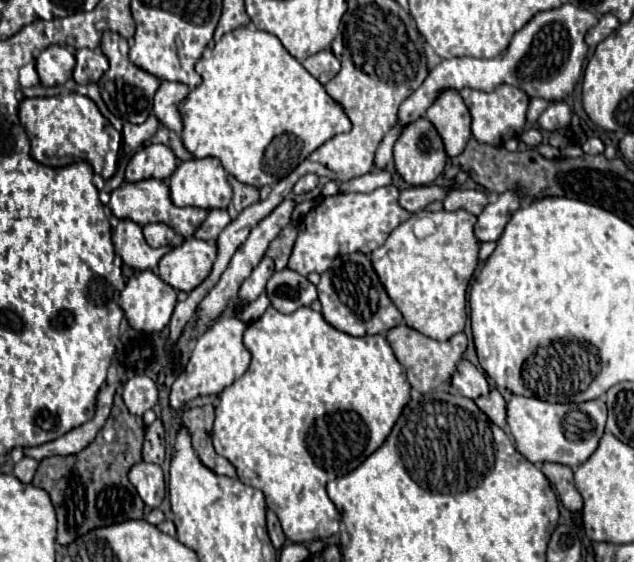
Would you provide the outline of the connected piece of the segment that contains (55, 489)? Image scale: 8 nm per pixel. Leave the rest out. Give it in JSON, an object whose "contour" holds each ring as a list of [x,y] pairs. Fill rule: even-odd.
{"contour":[[[117,390],[113,398],[111,416],[107,418],[101,432],[95,440],[85,446],[81,452],[73,456],[51,456],[39,462],[33,484],[47,490],[53,506],[57,510],[57,542],[67,546],[79,534],[89,532],[91,528],[109,526],[115,522],[137,520],[143,516],[145,504],[137,496],[137,490],[129,482],[129,470],[141,462],[141,448],[143,448],[143,432],[145,424],[141,416],[129,414],[123,406],[121,392]],[[111,432],[111,434],[107,434]]]}

